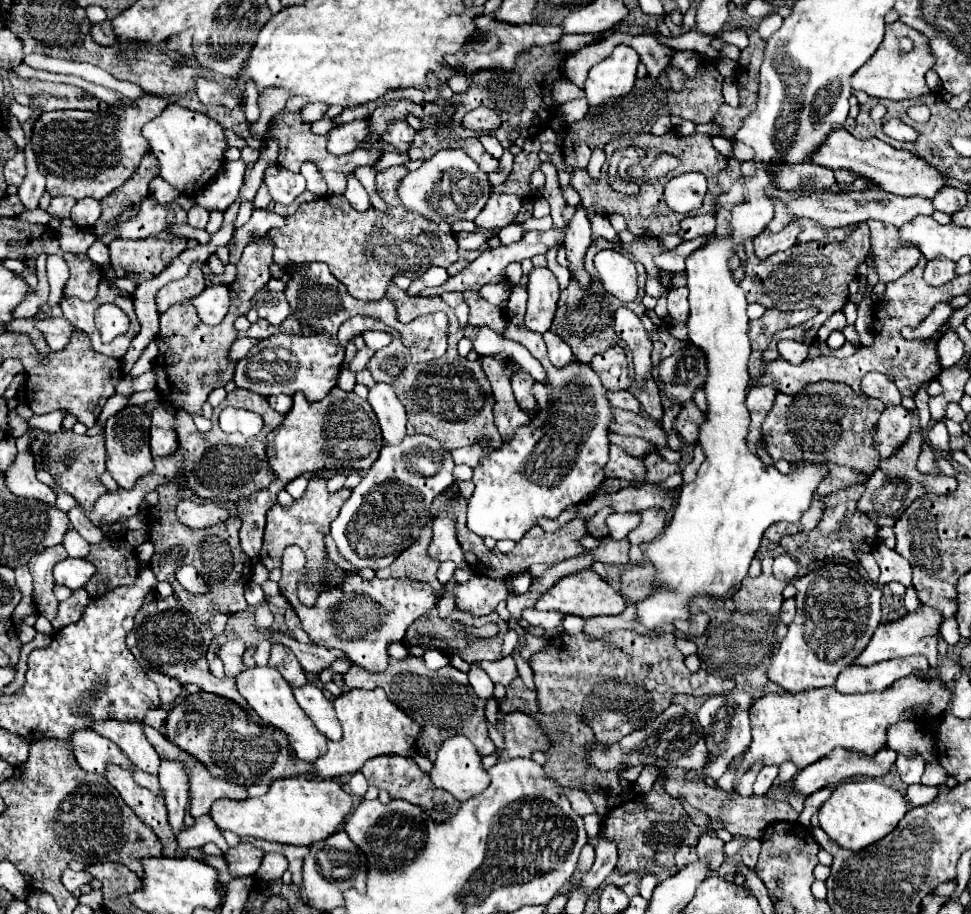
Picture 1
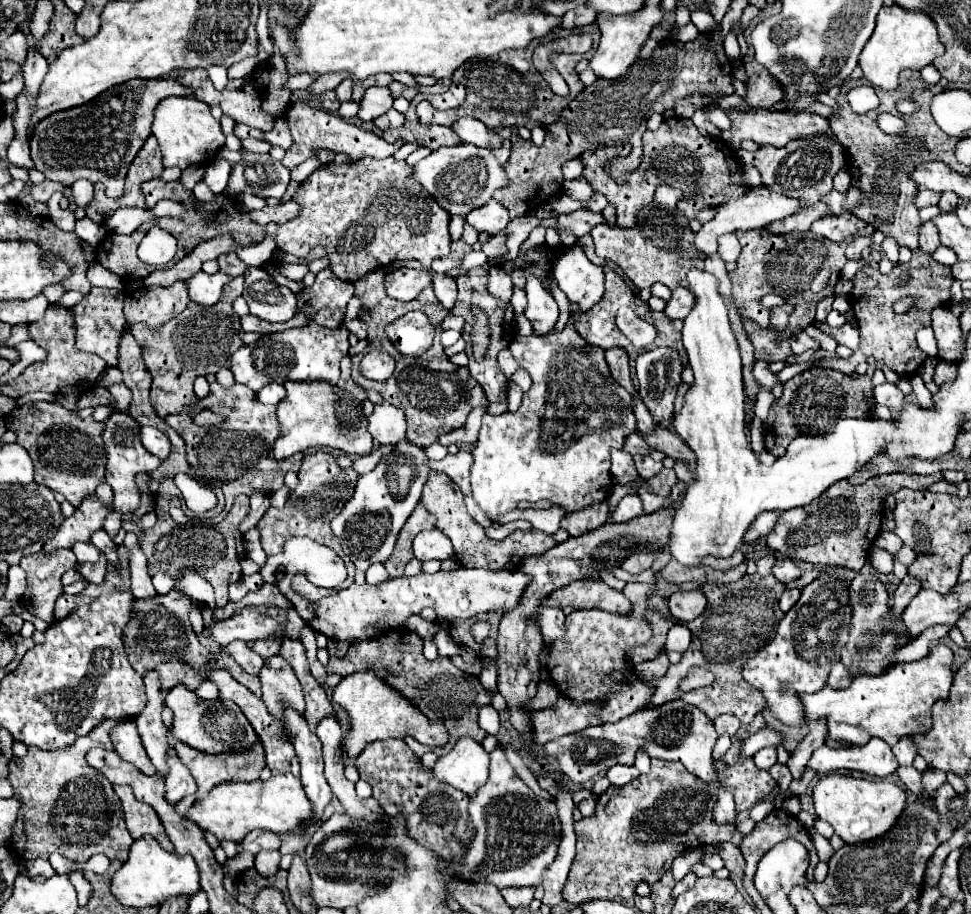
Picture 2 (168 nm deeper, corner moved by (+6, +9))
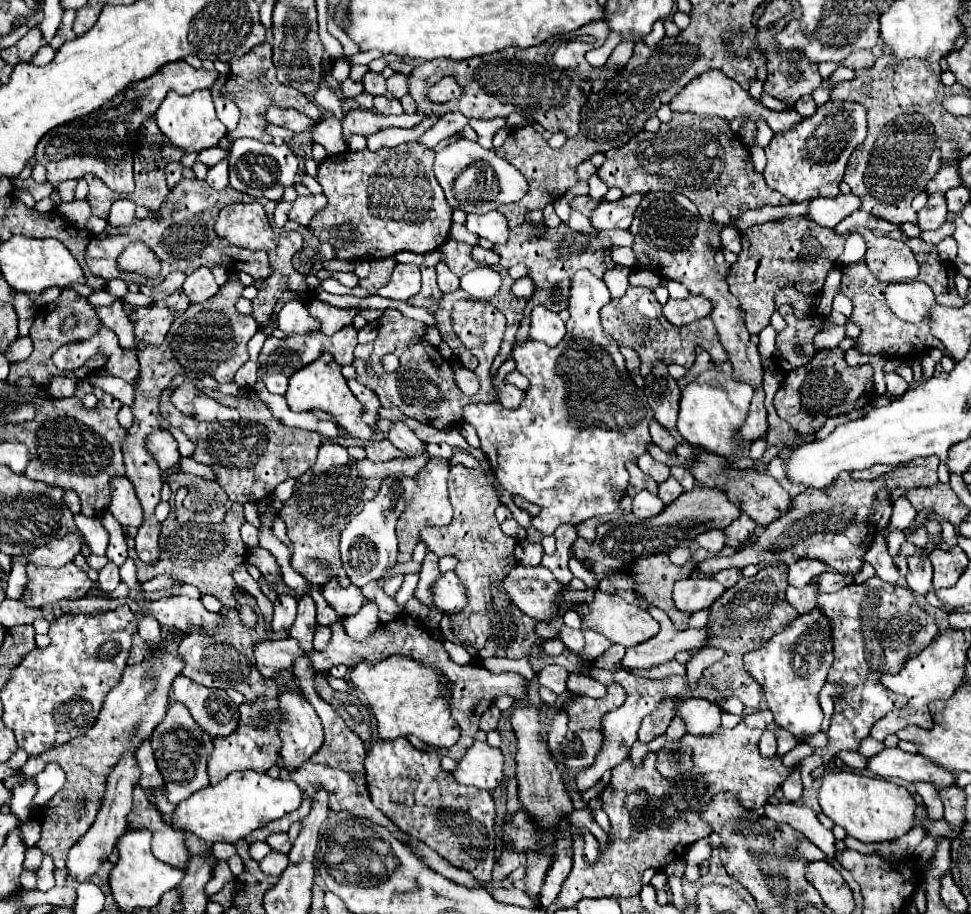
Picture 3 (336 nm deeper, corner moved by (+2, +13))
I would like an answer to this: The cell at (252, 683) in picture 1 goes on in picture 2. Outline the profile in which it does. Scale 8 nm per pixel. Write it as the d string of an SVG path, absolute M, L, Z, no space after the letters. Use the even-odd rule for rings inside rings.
M286 707L286 709L282 709L282 717L286 723L286 729L290 731L294 751L300 759L300 767L302 767L300 779L302 779L304 791L306 791L308 799L312 801L312 809L314 809L312 821L320 819L324 807L332 799L332 791L322 775L322 771L324 771L322 745L318 743L316 733L310 731L310 725L304 715L294 711L292 707Z

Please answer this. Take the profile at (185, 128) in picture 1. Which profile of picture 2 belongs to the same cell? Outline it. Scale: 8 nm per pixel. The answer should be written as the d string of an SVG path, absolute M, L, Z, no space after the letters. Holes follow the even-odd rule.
M194 97L162 99L154 109L152 135L158 139L164 167L178 167L182 171L190 165L204 165L214 159L226 141L220 123L210 113L210 107Z

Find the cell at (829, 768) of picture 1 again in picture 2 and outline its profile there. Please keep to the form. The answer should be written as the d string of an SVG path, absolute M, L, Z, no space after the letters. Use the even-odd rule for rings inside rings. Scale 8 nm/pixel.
M870 739L866 745L852 745L852 747L828 747L822 745L816 749L806 765L818 775L834 773L840 769L854 769L862 773L870 773L874 777L886 777L894 773L898 761L888 743L882 739Z

